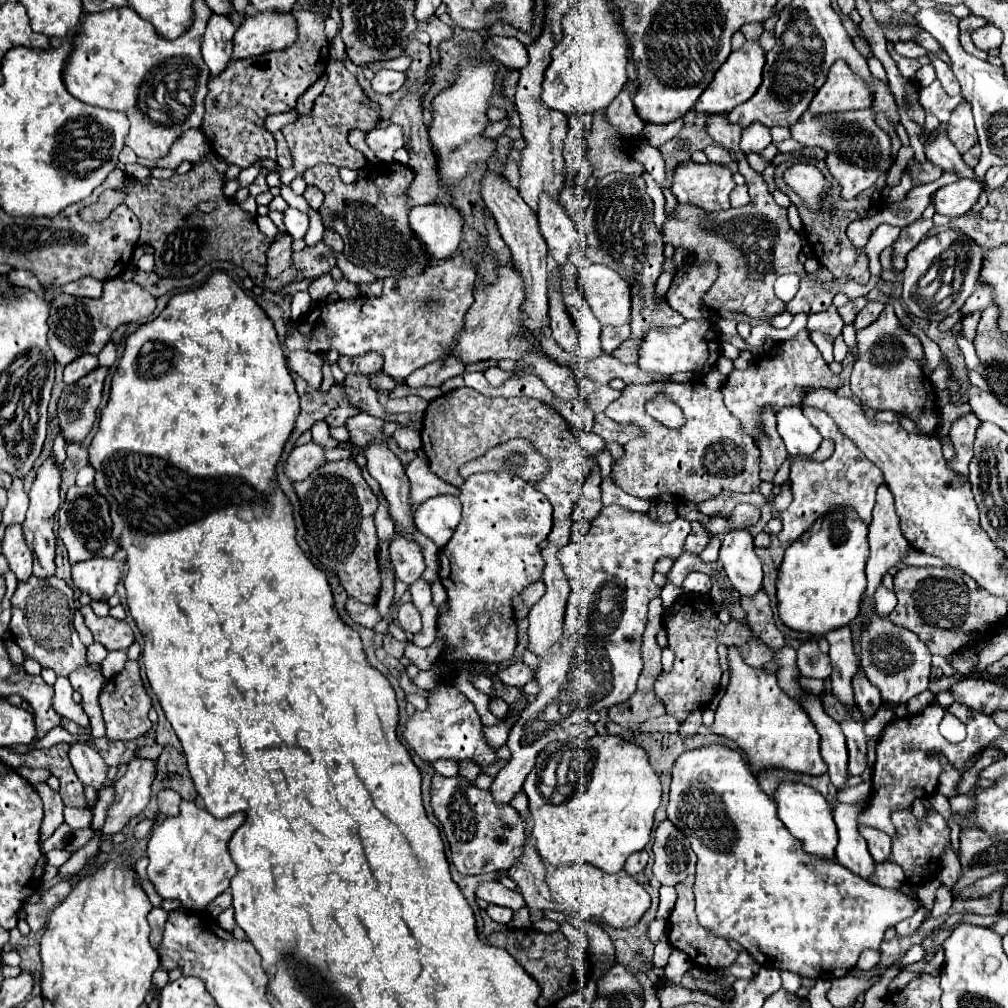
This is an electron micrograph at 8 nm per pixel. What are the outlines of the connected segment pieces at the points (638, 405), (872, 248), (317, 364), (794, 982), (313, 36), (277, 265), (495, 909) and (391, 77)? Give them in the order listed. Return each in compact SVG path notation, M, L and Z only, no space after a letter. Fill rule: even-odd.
M702 382L626 386L622 396L606 408L606 416L618 424L632 424L640 428L640 436L624 446L624 460L616 464L610 474L610 478L632 496L674 504L698 504L716 498L722 490L754 492L760 486L758 446L726 410L720 390L712 390ZM664 390L668 390L670 398L686 416L686 424L680 430L664 428L644 412L644 404L652 398L652 394Z
M879 225L870 236L866 246L864 247L865 253L869 258L869 271L871 274L880 276L882 266L880 264L881 252L891 246L899 236L899 228L889 225Z
M290 352L288 354L288 368L302 376L308 386L320 388L322 382L322 358L312 352Z
M782 970L780 976L782 976L782 988L786 992L796 992L800 988L800 976L798 974L788 972L788 970Z
M294 8L292 16L296 16L296 24L300 24L300 36L292 48L234 60L220 76L212 76L208 82L206 114L200 130L212 150L228 164L248 168L258 160L276 160L276 142L264 126L266 116L294 108L296 98L326 72L330 40L324 34L324 20L300 8Z
M270 210L268 214L276 228L278 228L278 238L270 244L268 252L266 252L266 272L276 278L284 268L290 268L292 266L292 238L288 236L288 232L284 232L284 218L282 218L282 212L280 210Z
M488 906L486 914L498 924L510 924L510 920L512 920L512 910L508 910L504 906Z
M380 70L380 72L376 72L376 76L372 78L372 90L378 92L378 94L392 94L392 92L400 90L404 82L406 82L406 74L404 74L404 72Z

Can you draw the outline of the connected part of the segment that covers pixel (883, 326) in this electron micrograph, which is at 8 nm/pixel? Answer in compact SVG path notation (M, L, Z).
M886 306L876 322L856 334L860 358L854 364L850 376L850 388L854 396L868 408L892 410L896 414L914 420L918 434L932 434L938 426L938 406L936 394L930 380L924 376L914 354L924 354L918 338L900 326L894 314L894 306Z

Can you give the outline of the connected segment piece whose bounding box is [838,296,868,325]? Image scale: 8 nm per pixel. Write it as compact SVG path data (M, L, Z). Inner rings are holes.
M866 296L858 297L838 309L838 313L842 317L844 325L850 324L854 321L858 312L868 303L866 299Z

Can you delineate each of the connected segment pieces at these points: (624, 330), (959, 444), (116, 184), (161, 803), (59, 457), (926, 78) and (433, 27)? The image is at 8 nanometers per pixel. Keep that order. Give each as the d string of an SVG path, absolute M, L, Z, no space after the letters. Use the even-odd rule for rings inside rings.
M624 324L624 326L618 326L618 328L602 328L602 352L606 354L612 354L626 338L630 336L630 324Z
M964 414L960 416L950 430L950 438L952 438L952 446L956 450L956 458L948 462L948 466L956 472L960 472L962 476L968 474L968 464L974 456L974 438L976 438L976 428L978 428L978 420L976 416Z
M120 168L112 170L112 172L108 174L108 178L104 180L104 184L102 184L102 186L98 186L98 188L92 192L90 200L96 200L96 198L100 196L100 192L104 192L106 188L124 188L124 178L126 178L124 170L120 170Z
M160 790L158 792L158 810L164 816L176 816L176 812L180 808L180 802L182 802L182 798L174 790Z
M60 434L56 436L56 442L54 442L52 452L54 452L54 462L56 462L56 466L58 466L58 468L62 468L64 458L66 458L66 442L64 442L64 438L62 438Z
M922 66L916 74L914 74L914 78L912 80L916 80L916 84L918 84L918 88L926 88L926 86L930 86L934 80L936 80L936 72L934 72L934 66Z
M432 14L432 16L430 16L430 20L428 20L428 30L426 30L426 32L430 34L431 38L431 42L429 44L431 50L431 62L438 64L440 59L438 44L440 44L442 40L452 38L452 28L450 28L450 26L446 26L444 22L440 22L436 14Z

